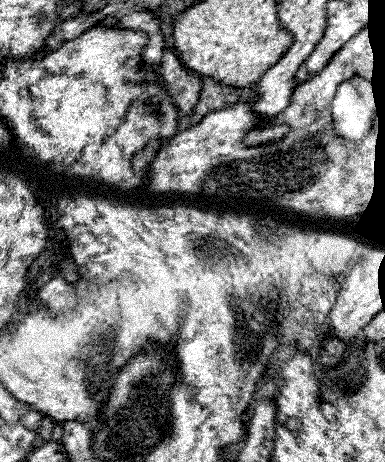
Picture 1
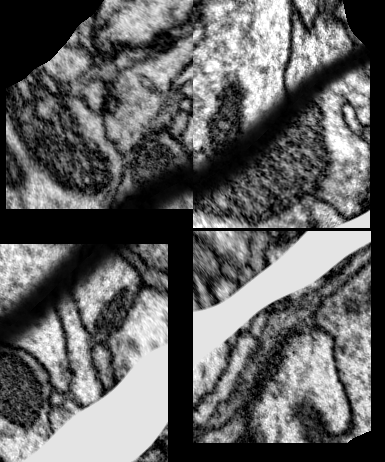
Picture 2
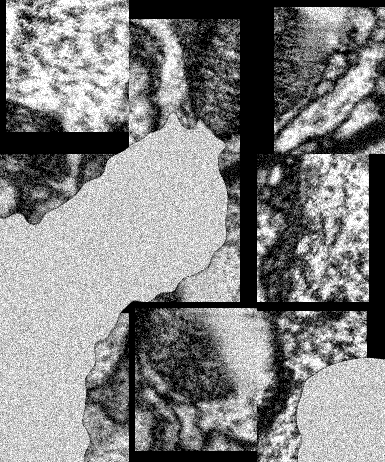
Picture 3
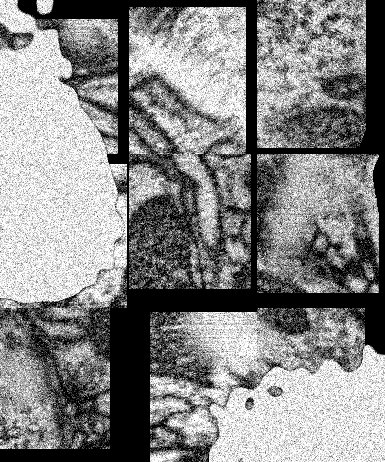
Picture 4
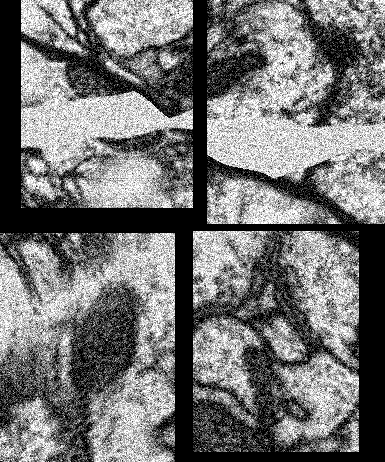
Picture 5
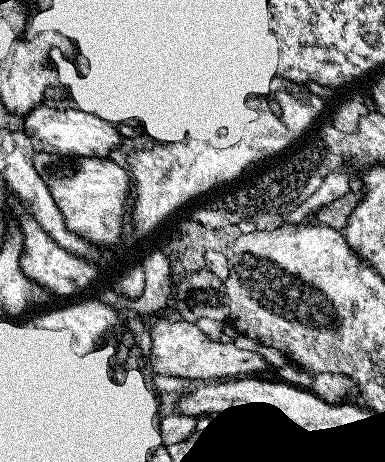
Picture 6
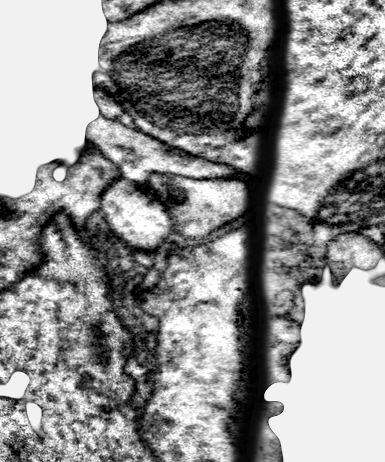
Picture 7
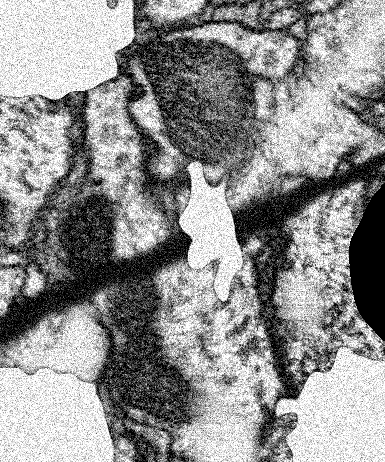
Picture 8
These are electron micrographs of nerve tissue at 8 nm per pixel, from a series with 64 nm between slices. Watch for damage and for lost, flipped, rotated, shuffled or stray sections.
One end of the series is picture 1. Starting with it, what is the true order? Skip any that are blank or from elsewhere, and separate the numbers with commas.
1, 5, 8, 3, 7, 6, 4, 2

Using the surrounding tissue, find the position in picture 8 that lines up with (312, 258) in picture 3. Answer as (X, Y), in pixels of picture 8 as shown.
(296, 274)

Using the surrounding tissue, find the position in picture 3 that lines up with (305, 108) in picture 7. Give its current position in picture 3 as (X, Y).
(82, 53)

